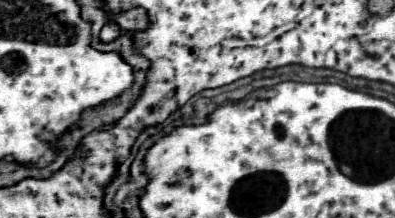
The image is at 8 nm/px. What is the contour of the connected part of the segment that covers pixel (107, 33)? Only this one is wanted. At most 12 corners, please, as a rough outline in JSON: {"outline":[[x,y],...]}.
{"outline":[[110,21],[100,31],[100,41],[110,43],[124,31]]}

